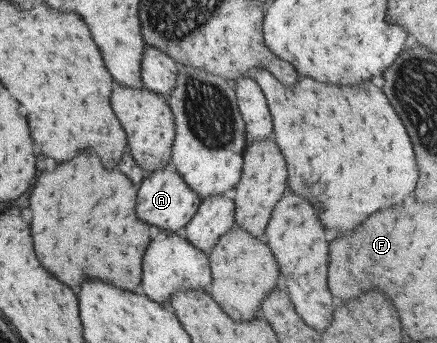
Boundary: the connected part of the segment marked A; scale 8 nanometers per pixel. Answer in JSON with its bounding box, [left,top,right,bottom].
[137,168,200,232]

